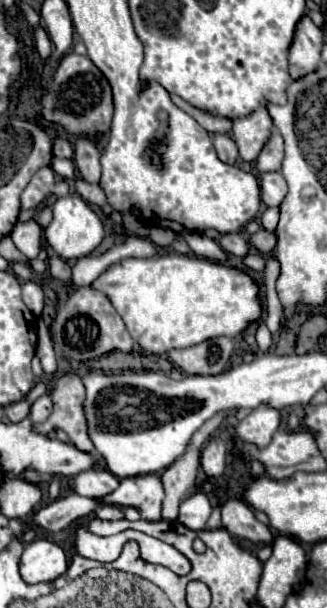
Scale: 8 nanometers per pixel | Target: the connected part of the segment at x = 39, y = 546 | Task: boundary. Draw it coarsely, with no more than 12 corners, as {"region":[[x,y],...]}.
{"region":[[36,539],[24,547],[26,583],[64,575],[66,555],[56,543]]}

